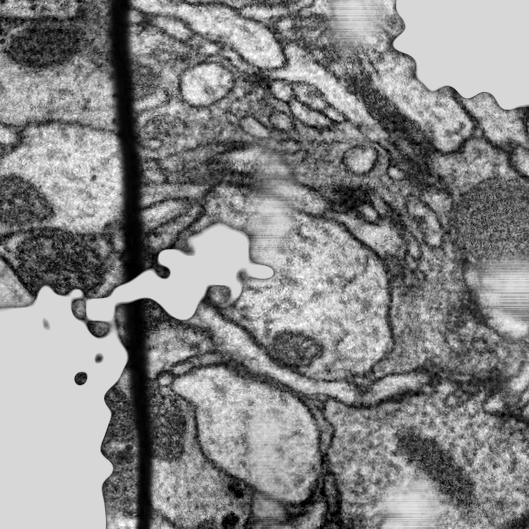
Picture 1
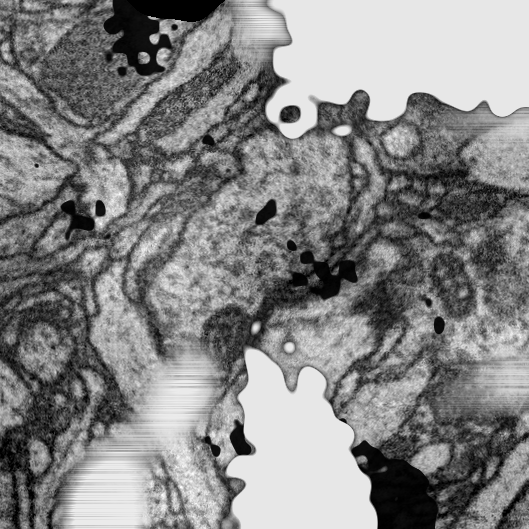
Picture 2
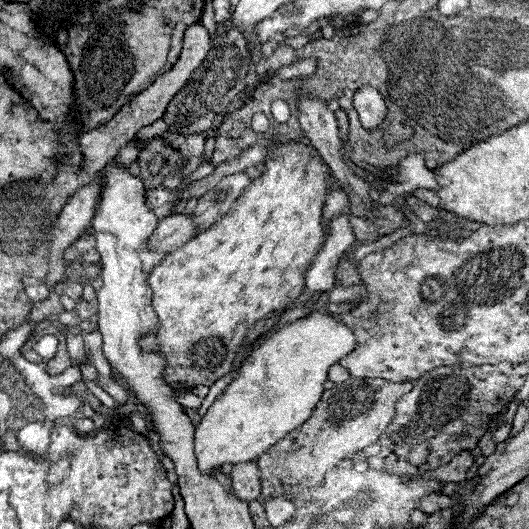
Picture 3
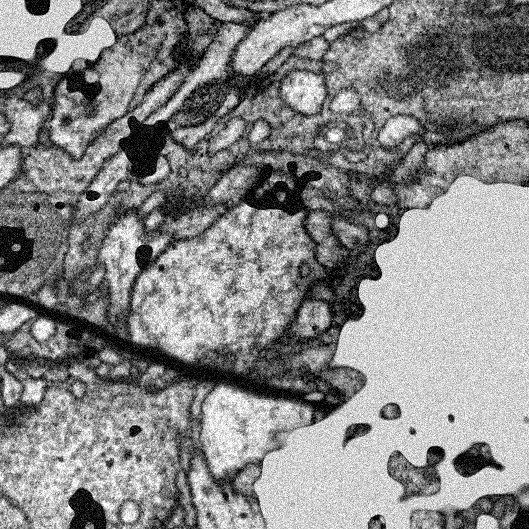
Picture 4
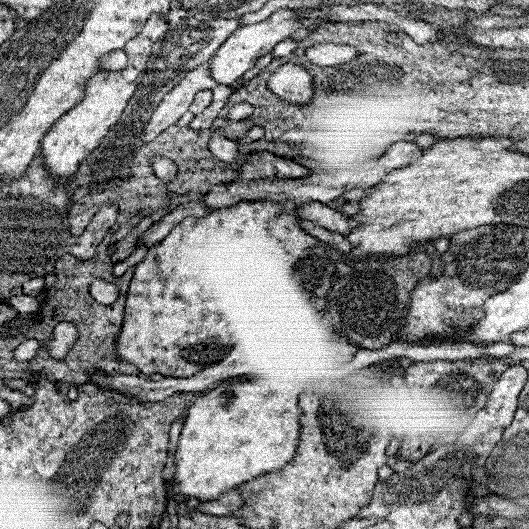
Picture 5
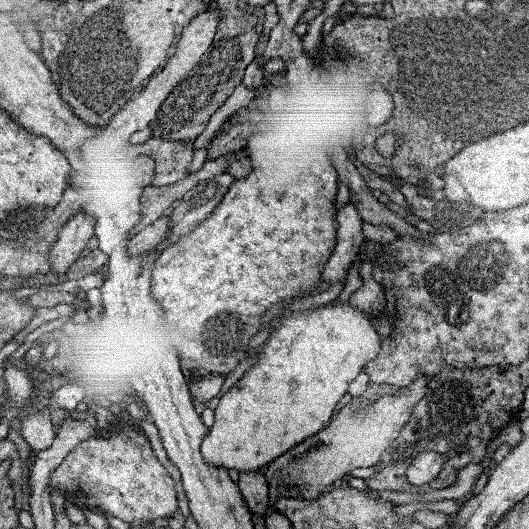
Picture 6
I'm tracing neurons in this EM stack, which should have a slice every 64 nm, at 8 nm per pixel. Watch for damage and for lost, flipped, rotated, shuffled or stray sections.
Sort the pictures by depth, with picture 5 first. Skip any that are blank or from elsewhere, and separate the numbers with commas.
5, 1, 4, 3, 6, 2

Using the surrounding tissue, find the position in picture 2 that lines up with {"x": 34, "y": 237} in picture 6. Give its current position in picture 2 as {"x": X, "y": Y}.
{"x": 29, "y": 221}

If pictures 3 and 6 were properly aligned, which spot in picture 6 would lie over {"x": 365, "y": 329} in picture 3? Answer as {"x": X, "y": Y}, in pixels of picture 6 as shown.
{"x": 383, "y": 331}

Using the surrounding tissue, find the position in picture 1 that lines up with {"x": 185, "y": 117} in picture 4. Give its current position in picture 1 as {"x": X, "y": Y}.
{"x": 329, "y": 108}

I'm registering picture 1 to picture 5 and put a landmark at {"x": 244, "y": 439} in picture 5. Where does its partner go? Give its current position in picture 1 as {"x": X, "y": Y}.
{"x": 251, "y": 445}

